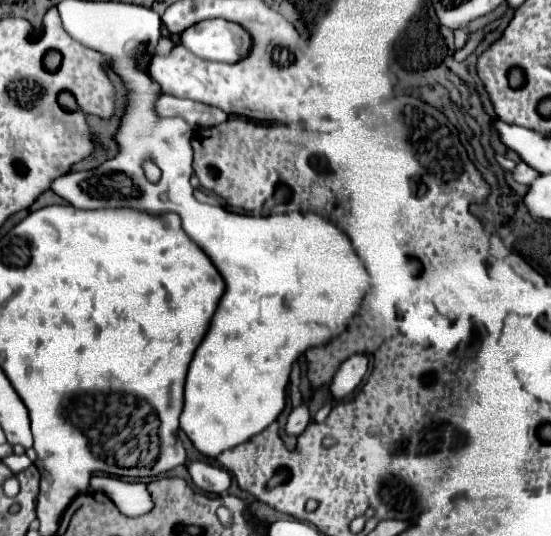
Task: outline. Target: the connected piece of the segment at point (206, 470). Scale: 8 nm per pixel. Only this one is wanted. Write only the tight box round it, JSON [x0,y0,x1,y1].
[190,462,230,492]

